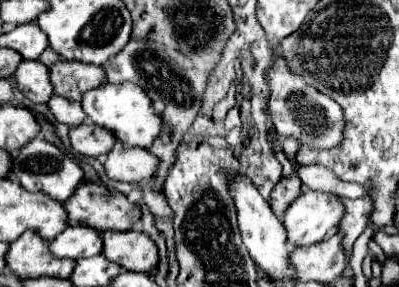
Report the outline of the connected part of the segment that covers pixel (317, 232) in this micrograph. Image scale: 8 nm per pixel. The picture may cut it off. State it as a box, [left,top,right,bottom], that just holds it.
[283,190,343,248]

